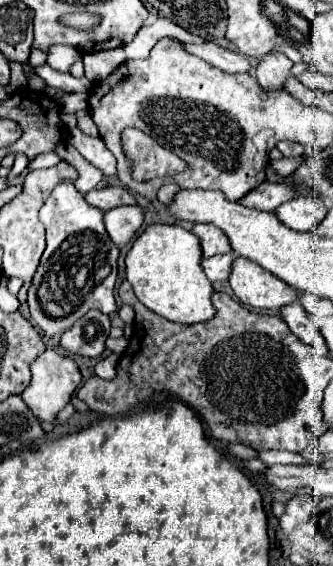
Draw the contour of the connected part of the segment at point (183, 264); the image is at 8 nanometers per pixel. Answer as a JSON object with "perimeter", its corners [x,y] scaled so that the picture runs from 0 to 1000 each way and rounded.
{"perimeter":[[[456,394],[396,429],[378,451],[378,493],[402,507],[408,525],[462,553],[505,567],[577,574],[631,564],[649,546],[631,521],[637,500],[619,493],[607,472],[607,440],[595,419],[529,394]]]}

